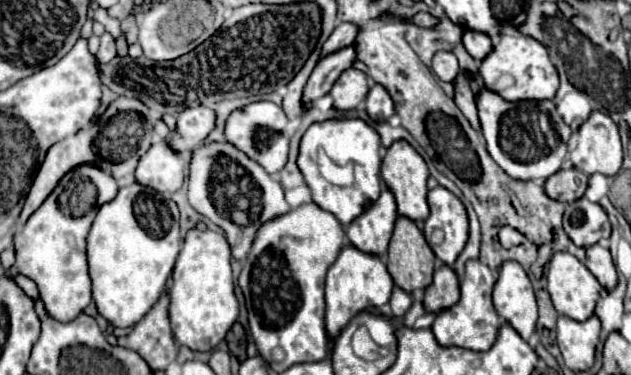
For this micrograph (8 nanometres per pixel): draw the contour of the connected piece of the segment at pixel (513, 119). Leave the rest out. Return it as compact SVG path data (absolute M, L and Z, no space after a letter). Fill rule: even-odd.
M481 90L477 96L481 130L487 140L487 150L493 160L513 178L531 180L533 176L551 176L555 174L567 154L567 142L571 136L569 126L561 120L555 110L555 104L541 102L505 102L499 94L491 90ZM543 110L549 112L543 112Z

